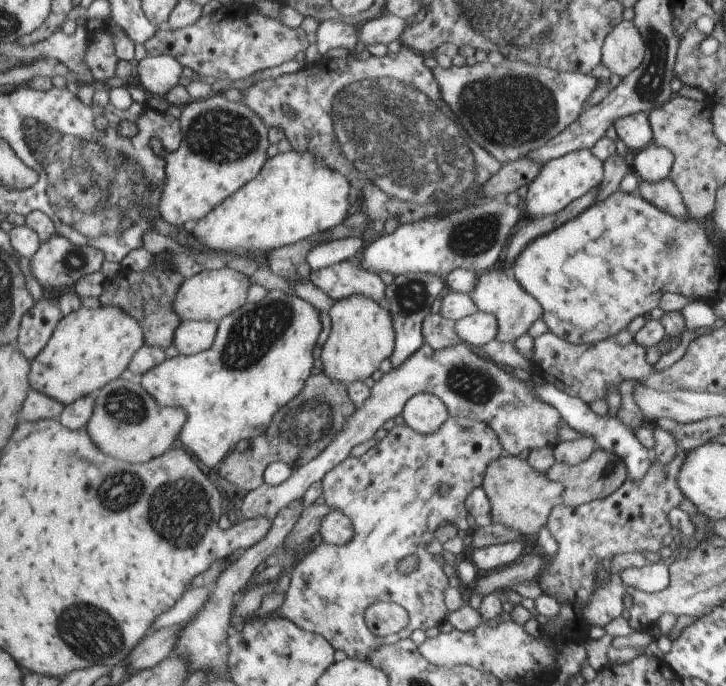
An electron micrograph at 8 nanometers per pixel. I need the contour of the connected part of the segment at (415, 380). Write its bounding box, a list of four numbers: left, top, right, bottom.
[240,342,561,520]

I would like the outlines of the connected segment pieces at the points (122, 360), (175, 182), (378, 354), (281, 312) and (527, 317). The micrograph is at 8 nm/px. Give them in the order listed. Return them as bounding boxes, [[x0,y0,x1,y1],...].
[[33,306,148,406],[152,93,268,226],[321,295,395,384],[139,289,322,469],[470,269,543,342]]

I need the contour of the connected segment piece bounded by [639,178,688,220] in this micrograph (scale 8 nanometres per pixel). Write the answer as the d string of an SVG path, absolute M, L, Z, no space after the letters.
M666 178L658 182L639 181L640 194L678 220L687 219L688 212L677 186Z

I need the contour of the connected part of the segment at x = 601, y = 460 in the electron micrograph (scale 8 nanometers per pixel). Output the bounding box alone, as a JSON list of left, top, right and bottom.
[546,448,628,507]

